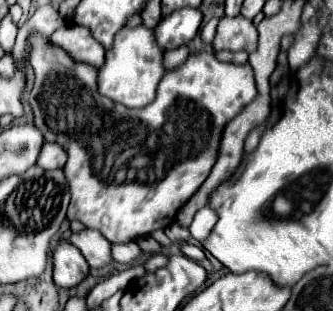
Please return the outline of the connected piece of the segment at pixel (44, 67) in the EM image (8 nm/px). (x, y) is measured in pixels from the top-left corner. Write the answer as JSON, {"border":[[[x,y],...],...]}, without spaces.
{"border":[[[38,31],[28,35],[28,41],[30,65],[34,69],[34,89],[28,95],[28,103],[34,111],[34,125],[46,141],[58,143],[68,155],[64,165],[64,175],[70,185],[66,217],[98,229],[110,243],[128,243],[140,235],[168,227],[176,219],[178,209],[210,175],[218,159],[224,127],[258,95],[254,71],[248,63],[222,63],[212,51],[200,51],[192,53],[180,67],[164,73],[156,89],[156,99],[150,105],[126,109],[98,95],[96,67],[74,61],[62,47],[50,43]]]}

